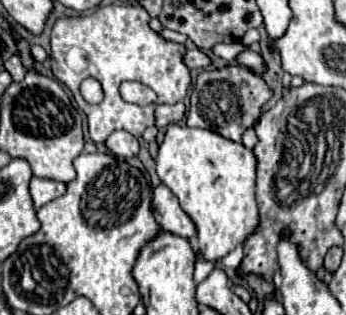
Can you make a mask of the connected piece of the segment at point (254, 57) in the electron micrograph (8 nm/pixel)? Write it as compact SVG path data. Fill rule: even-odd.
M245 51L245 53L241 53L241 57L237 59L237 63L241 63L241 65L245 65L245 67L249 67L253 73L265 73L267 71L267 65L265 65L265 61L263 61L263 57L259 55L259 53L255 53L255 51Z

